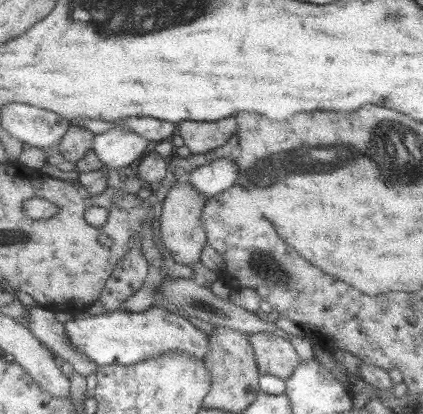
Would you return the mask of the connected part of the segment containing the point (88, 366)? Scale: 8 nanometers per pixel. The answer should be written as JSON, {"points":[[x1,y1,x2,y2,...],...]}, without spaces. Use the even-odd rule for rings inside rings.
{"points":[[35,303,28,307,31,331,46,347,68,362,81,376,96,375,99,364,91,361,85,354,77,352,69,340,65,323,57,319,57,315,45,306]]}

